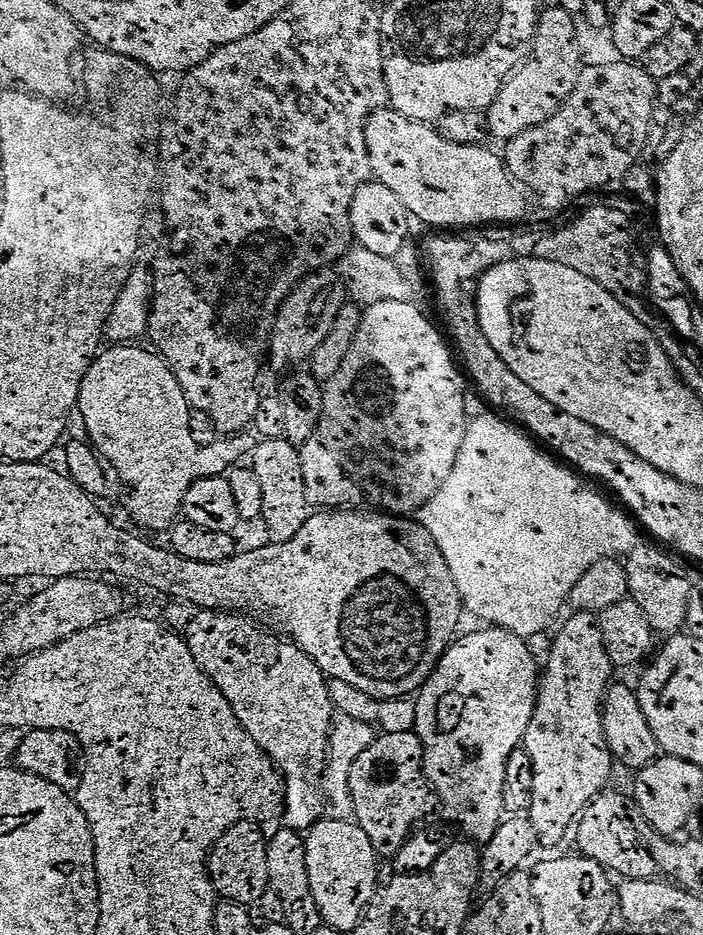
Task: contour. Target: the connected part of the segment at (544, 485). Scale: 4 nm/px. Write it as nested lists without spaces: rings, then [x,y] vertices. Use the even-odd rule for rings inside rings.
[[[491,415],[480,416],[477,420],[475,417],[469,423],[466,438],[462,442],[462,450],[454,462],[454,470],[450,470],[450,478],[446,482],[446,486],[436,495],[436,499],[432,503],[426,504],[420,509],[418,522],[434,538],[438,550],[442,550],[442,558],[446,558],[446,566],[450,566],[450,574],[454,574],[454,586],[458,586],[463,611],[465,613],[473,612],[485,625],[505,628],[519,636],[533,638],[532,636],[542,635],[552,623],[555,625],[561,619],[560,607],[569,603],[574,586],[578,586],[582,574],[586,574],[590,570],[590,566],[594,566],[594,562],[627,557],[629,552],[633,552],[638,547],[641,543],[640,536],[636,533],[638,524],[627,511],[619,512],[606,497],[599,496],[591,488],[593,485],[578,478],[577,473],[571,467],[560,462],[555,464],[556,460],[547,451],[539,452],[535,448],[537,445],[515,423],[509,422],[499,415]]]

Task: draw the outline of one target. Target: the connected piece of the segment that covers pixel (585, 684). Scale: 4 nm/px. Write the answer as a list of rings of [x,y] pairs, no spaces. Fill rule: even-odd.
[[[573,611],[571,615],[559,625],[560,633],[552,644],[548,665],[543,665],[534,718],[522,745],[532,759],[530,819],[537,837],[548,844],[558,843],[567,832],[569,835],[581,806],[591,803],[609,787],[608,775],[614,767],[601,720],[604,695],[614,680],[614,665],[604,645],[597,613]],[[584,736],[592,743],[585,748]]]

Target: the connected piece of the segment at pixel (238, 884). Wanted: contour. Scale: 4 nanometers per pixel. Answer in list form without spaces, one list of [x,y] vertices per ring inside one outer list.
[[[251,820],[238,822],[230,826],[212,847],[208,857],[208,877],[216,888],[217,897],[232,900],[235,904],[255,906],[264,895],[269,895],[270,866],[266,866],[269,837],[266,832],[264,836],[260,826]]]

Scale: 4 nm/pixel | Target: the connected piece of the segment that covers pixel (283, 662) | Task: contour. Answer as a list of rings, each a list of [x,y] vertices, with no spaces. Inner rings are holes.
[[[219,610],[197,611],[186,628],[188,648],[216,685],[216,689],[226,698],[226,702],[230,702],[238,722],[247,730],[250,738],[258,742],[261,750],[277,766],[304,764],[323,752],[325,755],[329,747],[334,731],[332,692],[328,689],[329,681],[325,673],[297,644],[279,644],[275,638],[271,631],[257,626],[251,619]]]

